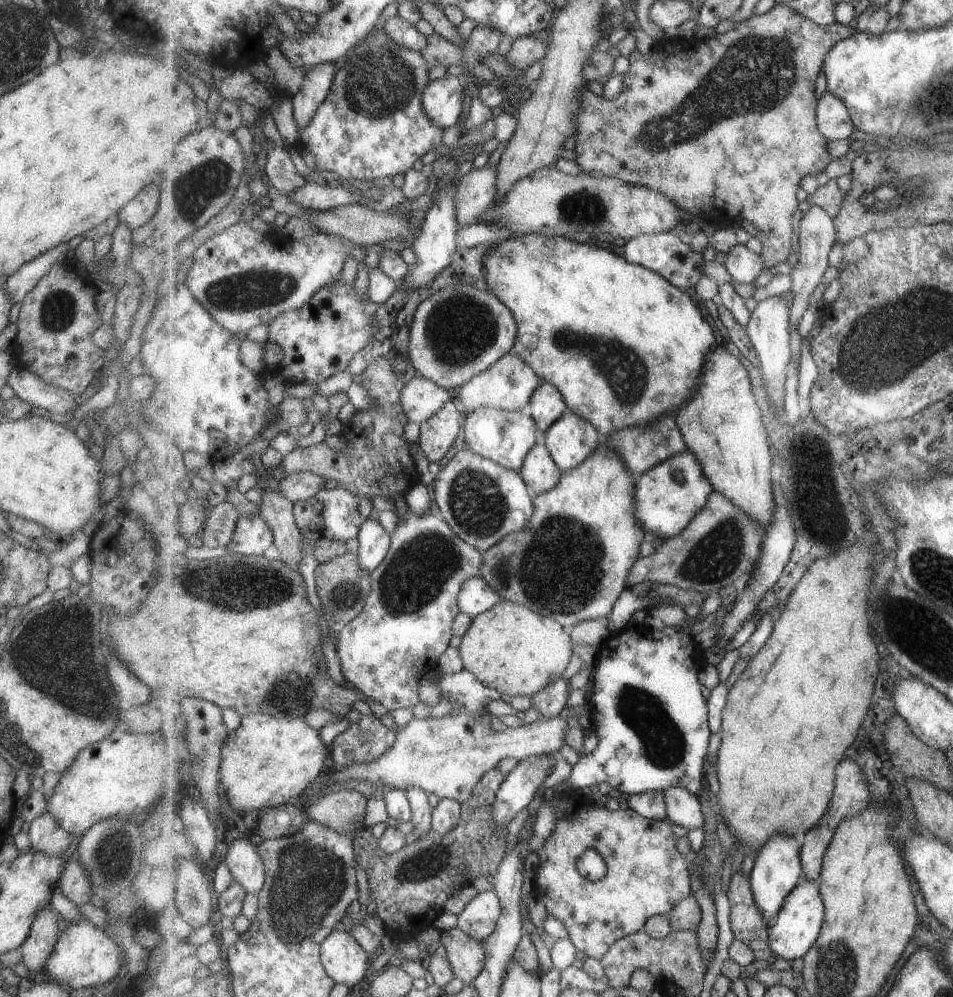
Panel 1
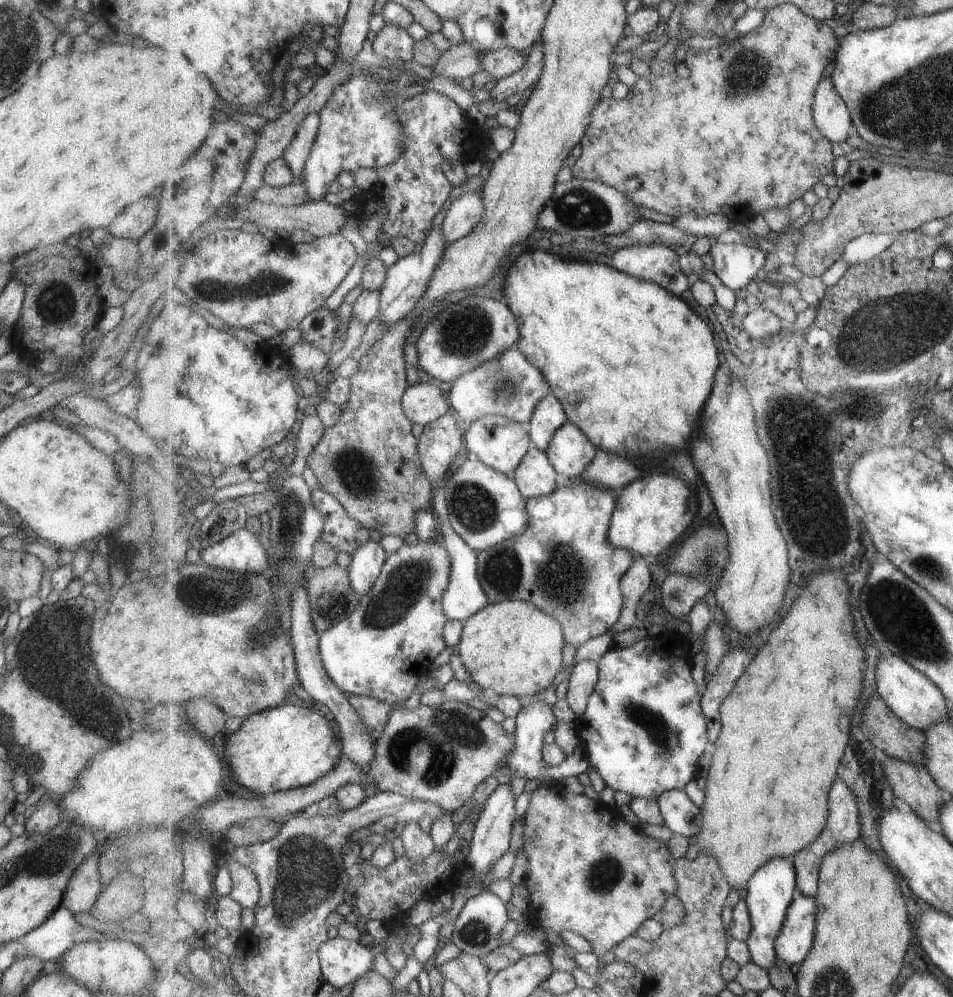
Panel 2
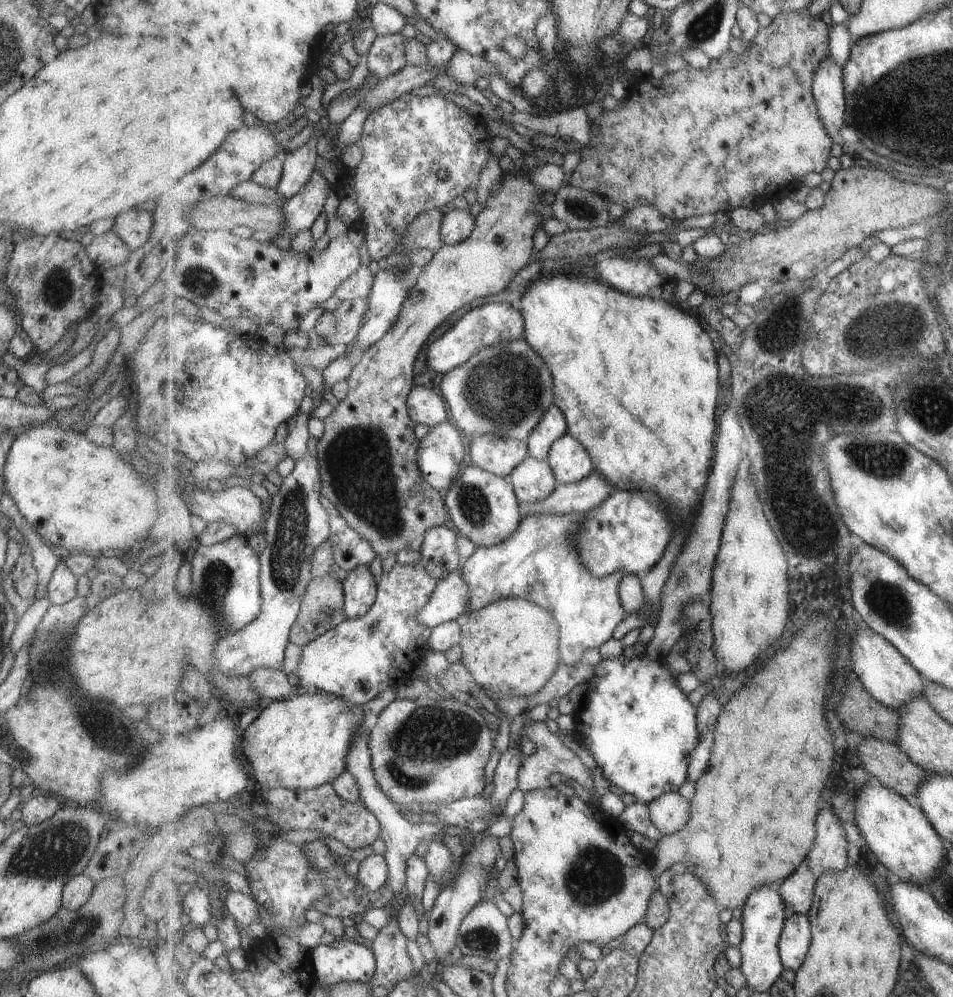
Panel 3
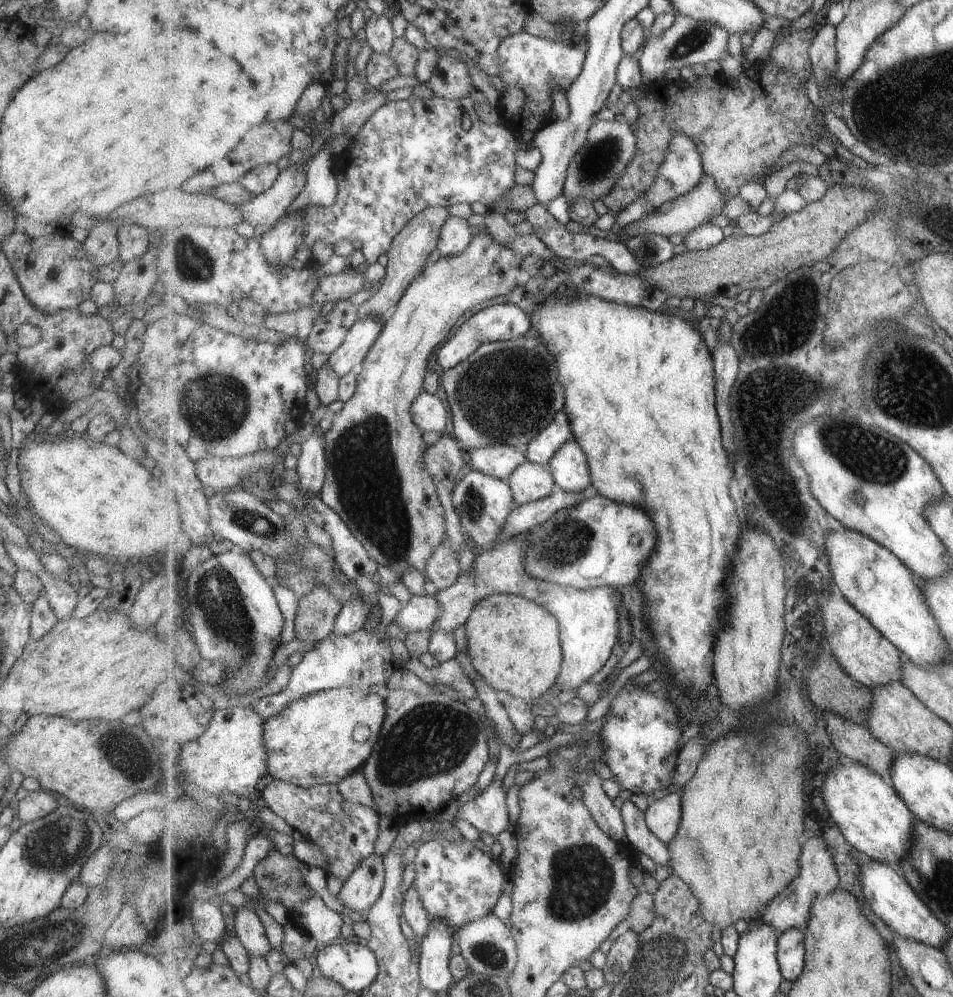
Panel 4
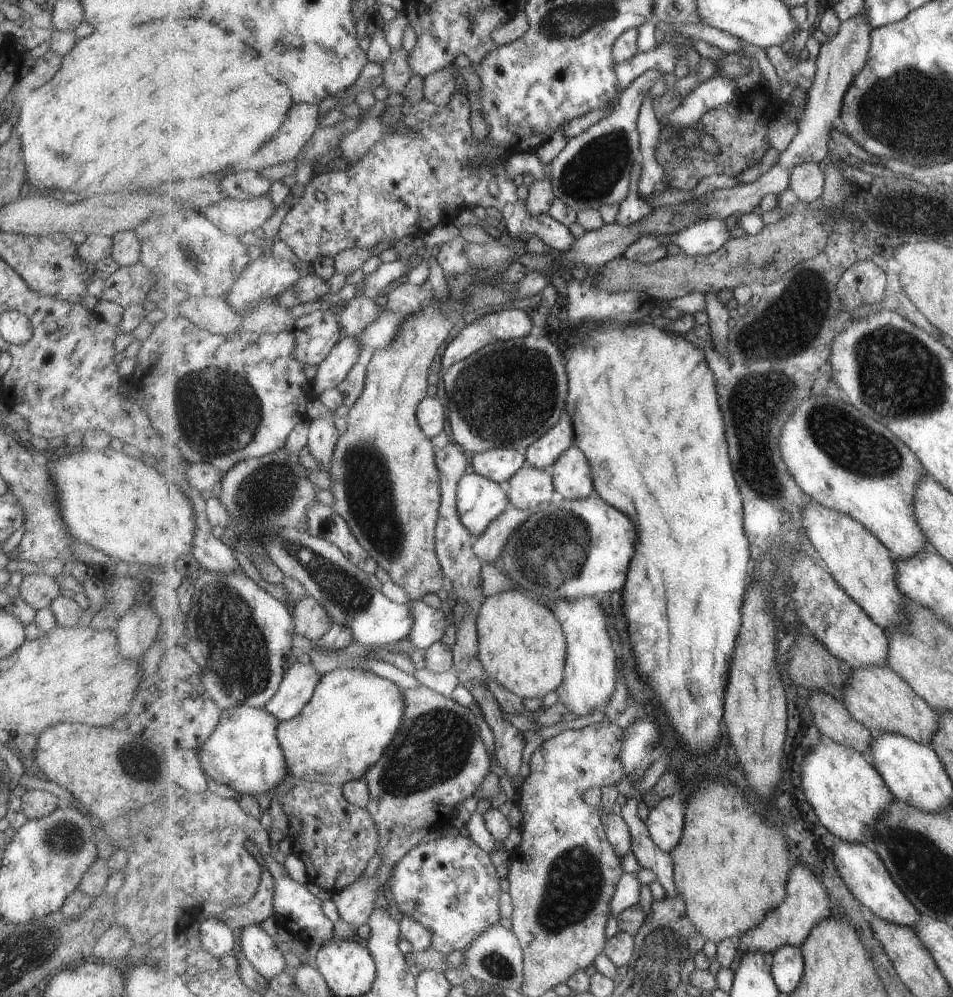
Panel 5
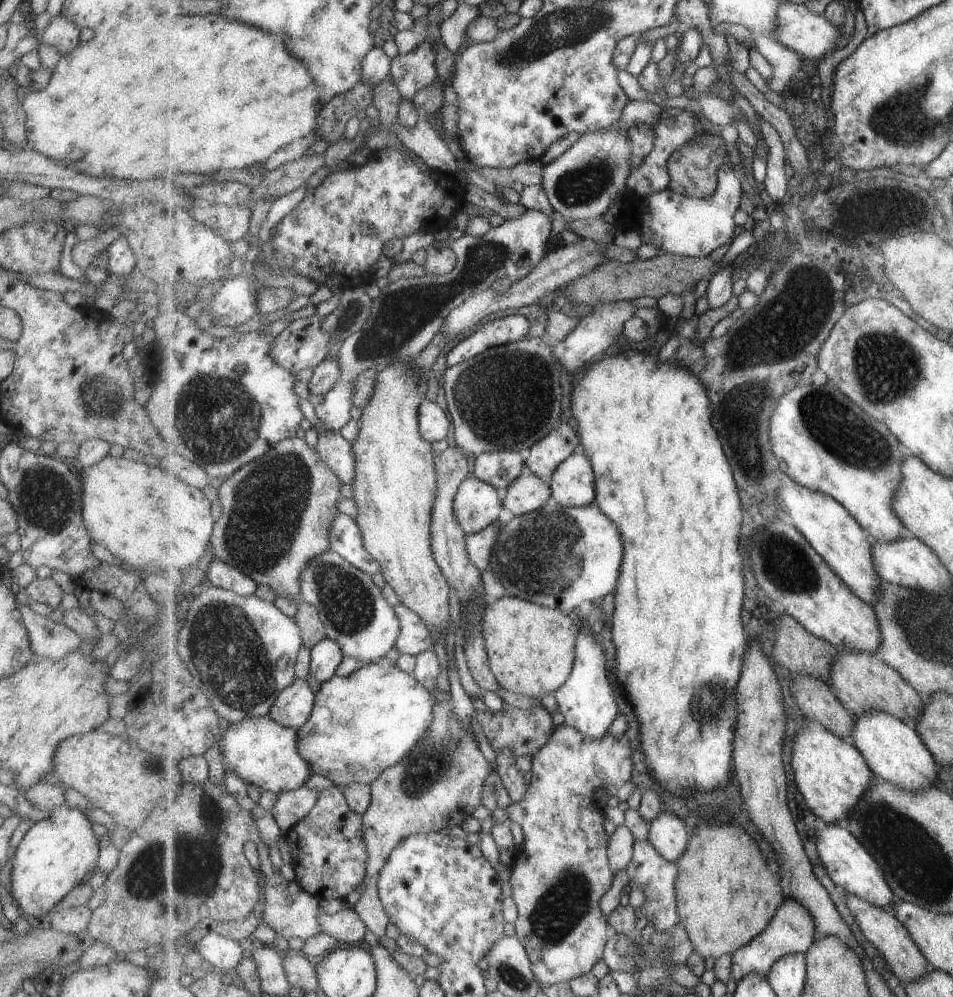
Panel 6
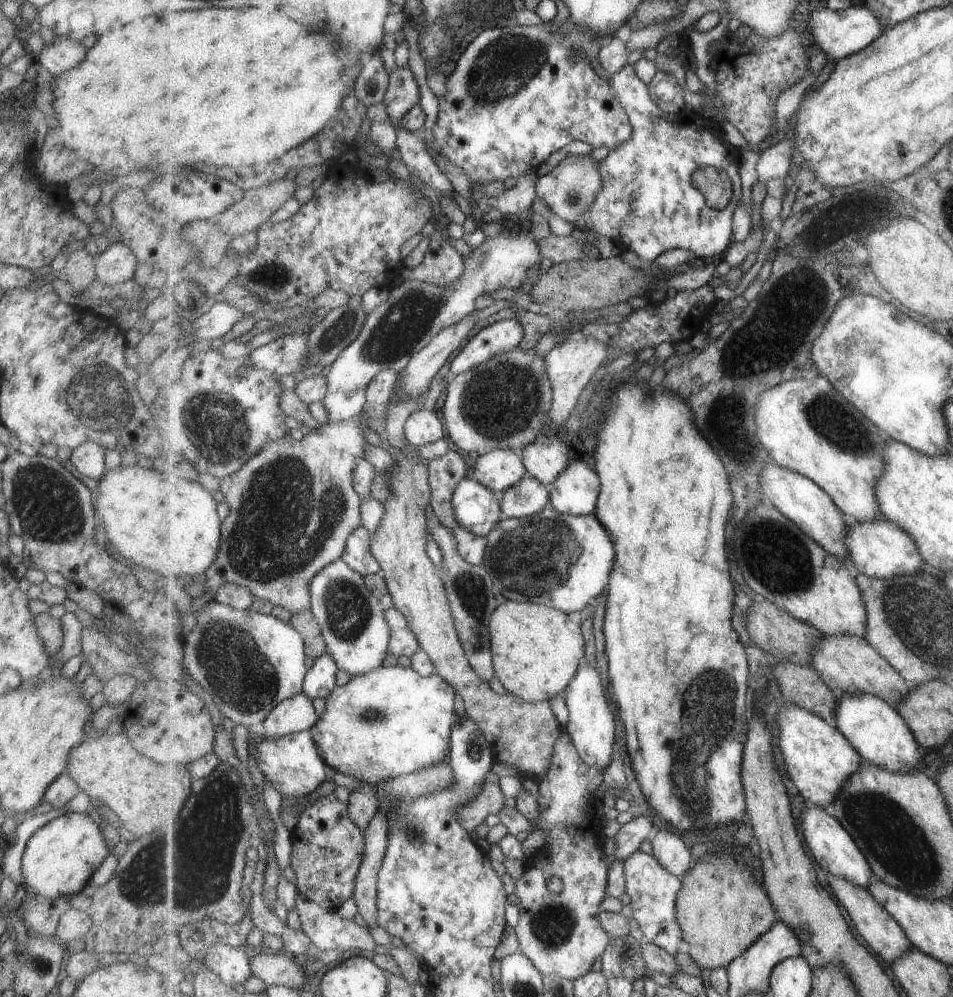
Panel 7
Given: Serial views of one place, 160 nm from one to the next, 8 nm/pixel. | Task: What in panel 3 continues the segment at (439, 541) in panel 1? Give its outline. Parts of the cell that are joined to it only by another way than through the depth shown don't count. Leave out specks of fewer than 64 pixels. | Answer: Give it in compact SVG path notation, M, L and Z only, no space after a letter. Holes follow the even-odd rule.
M423 561L416 563L397 563L392 569L383 572L378 581L378 595L367 614L354 619L345 619L340 625L328 630L319 638L301 649L297 668L300 678L300 691L315 694L319 691L337 695L355 705L368 703L387 689L395 689L399 684L407 684L414 677L417 666L421 664L423 654L429 646L429 637L433 627L418 621L420 610L428 605L432 594L436 592L438 580L429 574Z

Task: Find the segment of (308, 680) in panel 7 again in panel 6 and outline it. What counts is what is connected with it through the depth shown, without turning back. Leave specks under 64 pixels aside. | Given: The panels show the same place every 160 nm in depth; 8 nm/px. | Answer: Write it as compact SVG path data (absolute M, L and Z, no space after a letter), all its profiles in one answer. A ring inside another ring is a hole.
M326 636L311 650L309 674L323 684L335 674L343 656L344 652L339 642Z

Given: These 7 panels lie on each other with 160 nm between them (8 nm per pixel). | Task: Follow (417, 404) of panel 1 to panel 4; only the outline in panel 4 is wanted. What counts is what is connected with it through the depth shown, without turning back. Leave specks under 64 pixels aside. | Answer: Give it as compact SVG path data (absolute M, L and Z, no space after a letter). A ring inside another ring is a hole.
M423 391L413 403L413 420L423 431L434 430L445 433L445 428L449 424L449 410L445 402L436 394Z

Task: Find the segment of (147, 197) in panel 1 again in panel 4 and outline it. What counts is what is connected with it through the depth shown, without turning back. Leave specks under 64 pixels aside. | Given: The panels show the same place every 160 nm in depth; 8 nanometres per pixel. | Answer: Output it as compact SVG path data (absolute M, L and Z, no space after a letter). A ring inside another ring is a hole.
M135 223L122 224L118 227L116 235L119 247L118 258L122 262L139 258L148 248L149 230L144 226Z

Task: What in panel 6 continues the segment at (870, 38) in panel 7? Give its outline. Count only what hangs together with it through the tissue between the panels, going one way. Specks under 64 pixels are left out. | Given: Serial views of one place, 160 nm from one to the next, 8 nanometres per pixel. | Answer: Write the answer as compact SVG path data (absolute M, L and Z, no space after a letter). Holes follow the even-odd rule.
M783 3L777 13L777 28L774 39L800 53L805 59L819 60L835 50L835 42L841 36L840 27L836 27L825 14L813 14L807 6L795 3Z

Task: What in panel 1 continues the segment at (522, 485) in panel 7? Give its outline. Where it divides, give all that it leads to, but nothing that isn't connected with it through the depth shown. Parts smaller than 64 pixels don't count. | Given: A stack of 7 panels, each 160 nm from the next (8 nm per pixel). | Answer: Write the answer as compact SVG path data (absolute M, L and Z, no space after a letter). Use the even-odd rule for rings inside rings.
M542 441L537 443L525 459L520 475L534 496L554 489L562 477L561 467Z

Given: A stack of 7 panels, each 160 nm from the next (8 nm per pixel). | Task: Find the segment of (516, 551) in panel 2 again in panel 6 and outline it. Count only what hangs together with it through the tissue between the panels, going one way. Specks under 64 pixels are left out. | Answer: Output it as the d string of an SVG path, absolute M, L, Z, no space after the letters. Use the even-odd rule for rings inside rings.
M399 603L395 608L402 626L396 646L402 654L418 656L429 650L434 642L432 630L422 616L403 603ZM581 624L576 644L576 659L568 681L555 692L559 710L562 712L565 724L577 727L577 730L593 738L606 737L609 726L615 722L619 714L619 694L613 688L607 672L607 654L605 646L597 642L593 634L589 634L587 626Z

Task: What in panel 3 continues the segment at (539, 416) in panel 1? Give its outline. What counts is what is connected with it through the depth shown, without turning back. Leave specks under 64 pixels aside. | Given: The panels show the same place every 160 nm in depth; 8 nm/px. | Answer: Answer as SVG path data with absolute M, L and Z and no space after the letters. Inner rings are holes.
M551 405L529 435L527 441L530 456L547 460L553 443L568 432L565 413L559 406Z

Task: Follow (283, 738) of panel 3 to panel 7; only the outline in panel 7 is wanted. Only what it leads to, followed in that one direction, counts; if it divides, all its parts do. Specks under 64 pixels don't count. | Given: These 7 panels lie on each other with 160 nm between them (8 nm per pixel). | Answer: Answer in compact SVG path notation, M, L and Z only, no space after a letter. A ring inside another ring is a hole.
M383 664L376 669L370 670L368 673L358 674L352 677L350 681L344 685L336 686L326 696L325 710L320 715L320 719L315 723L311 731L316 739L322 757L325 759L330 769L360 779L363 783L377 785L389 779L413 772L421 767L437 764L447 755L451 754L452 726L457 716L455 713L455 696L457 696L457 694L455 693L457 693L456 688L452 684L449 684L439 673L424 677L413 668L404 668L400 665L385 666Z

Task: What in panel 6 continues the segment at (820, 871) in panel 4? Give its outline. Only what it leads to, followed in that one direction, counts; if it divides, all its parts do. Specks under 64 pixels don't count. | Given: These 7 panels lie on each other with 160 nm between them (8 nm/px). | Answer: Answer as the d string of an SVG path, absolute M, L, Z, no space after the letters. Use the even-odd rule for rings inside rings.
M789 898L781 910L777 910L769 926L758 934L748 945L738 948L732 956L732 976L735 981L741 980L752 970L761 971L765 976L769 974L775 962L786 954L806 954L816 938L816 920L811 912L799 904L795 898Z

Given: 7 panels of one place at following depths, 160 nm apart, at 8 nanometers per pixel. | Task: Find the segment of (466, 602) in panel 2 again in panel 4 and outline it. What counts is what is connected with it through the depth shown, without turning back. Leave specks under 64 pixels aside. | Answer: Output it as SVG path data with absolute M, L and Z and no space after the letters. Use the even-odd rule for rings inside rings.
M413 595L387 625L399 625L407 632L431 631L439 618L440 602L436 595Z

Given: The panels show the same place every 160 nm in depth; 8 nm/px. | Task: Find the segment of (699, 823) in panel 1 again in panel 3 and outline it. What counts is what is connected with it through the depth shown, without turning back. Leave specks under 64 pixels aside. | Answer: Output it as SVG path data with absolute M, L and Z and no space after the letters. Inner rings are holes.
M671 791L662 794L650 806L653 822L665 835L680 831L690 821L691 801Z

